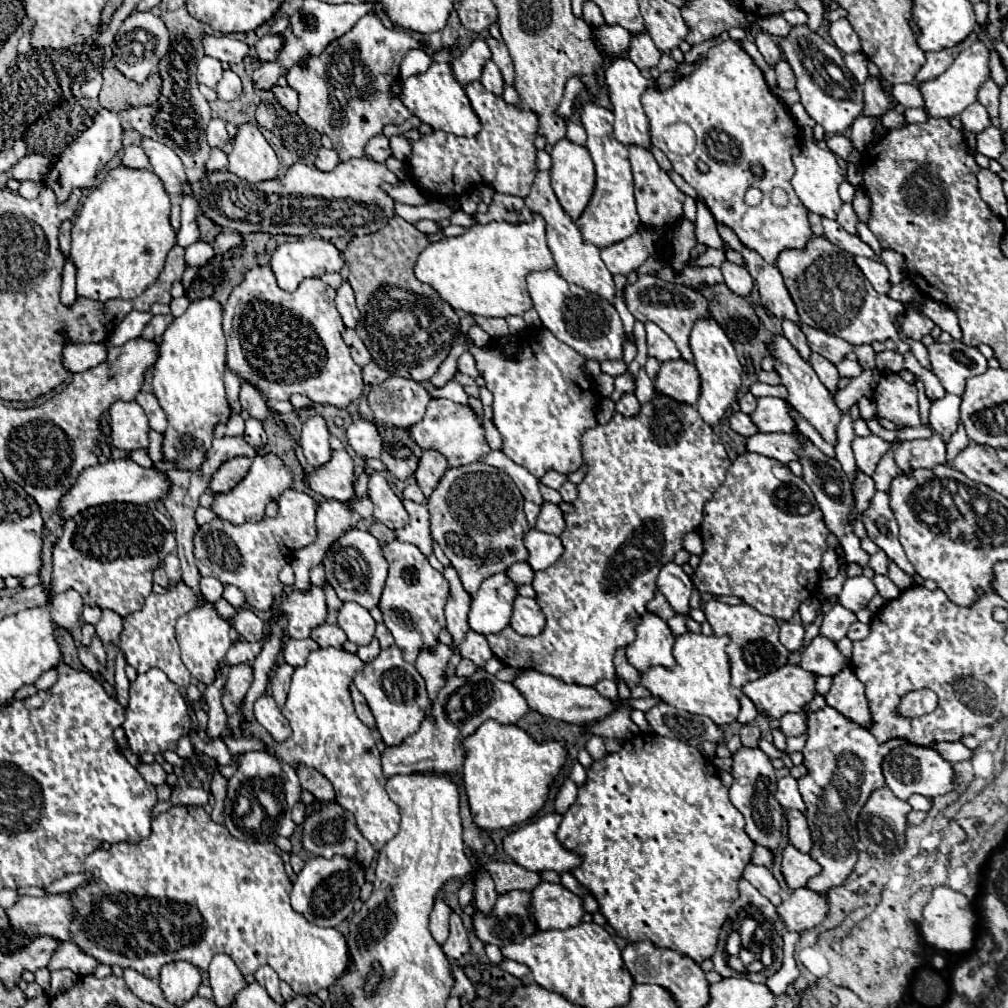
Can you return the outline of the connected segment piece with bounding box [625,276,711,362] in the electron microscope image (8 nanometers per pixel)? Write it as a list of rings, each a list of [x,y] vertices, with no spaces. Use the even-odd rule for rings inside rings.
[[[641,276],[635,284],[631,284],[625,290],[625,298],[627,298],[629,312],[637,320],[641,320],[641,322],[651,320],[657,326],[661,326],[661,330],[667,332],[673,338],[673,342],[677,342],[681,358],[685,358],[689,362],[693,360],[693,354],[691,354],[691,348],[689,348],[689,332],[701,316],[711,316],[709,300],[701,292],[691,290],[687,286],[681,286],[681,284],[663,282],[661,278],[655,278],[655,276]]]

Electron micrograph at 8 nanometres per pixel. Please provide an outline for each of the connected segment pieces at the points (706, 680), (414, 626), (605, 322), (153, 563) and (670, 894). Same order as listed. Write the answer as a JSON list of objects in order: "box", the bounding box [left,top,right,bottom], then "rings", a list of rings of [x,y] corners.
[{"box":[641,632,739,724],"rings":[[[687,632],[675,640],[673,656],[677,664],[673,668],[655,666],[649,668],[641,676],[641,684],[651,690],[653,696],[661,698],[665,704],[671,704],[679,710],[701,714],[711,718],[715,724],[731,724],[739,716],[739,698],[731,692],[731,666],[729,656],[725,652],[725,646],[729,644],[729,636],[705,636],[705,634],[693,634]]]},{"box":[379,540,449,664],"rings":[[[393,540],[383,548],[383,554],[389,562],[389,576],[379,600],[379,610],[383,614],[383,624],[393,634],[395,644],[403,650],[403,660],[413,664],[421,648],[431,648],[439,642],[437,636],[445,628],[443,608],[449,598],[449,582],[413,544]]]},{"box":[527,270,623,362],"rings":[[[555,270],[527,274],[527,286],[543,326],[551,330],[555,338],[571,346],[585,360],[603,362],[603,360],[623,358],[623,324],[613,304],[609,304],[607,300],[601,300],[599,296],[575,284],[565,282],[565,278],[559,276]]]},{"box":[51,504,175,618],"rings":[[[103,504],[87,508],[65,522],[63,536],[53,546],[51,594],[73,588],[83,596],[87,606],[99,606],[103,610],[109,608],[125,618],[127,614],[133,614],[143,608],[145,598],[151,594],[153,570],[163,564],[165,556],[171,552],[175,552],[173,526],[169,518],[157,508],[137,504]]]},{"box":[557,734,755,964],"rings":[[[641,734],[641,736],[647,736],[647,738],[639,738],[639,748],[637,748],[637,744],[633,746],[631,742],[625,742],[619,752],[607,754],[601,762],[597,760],[591,764],[591,768],[587,770],[587,784],[583,788],[579,788],[577,800],[563,814],[563,822],[559,824],[557,838],[563,842],[563,846],[567,846],[567,848],[571,848],[583,856],[583,864],[577,870],[573,870],[573,876],[585,888],[591,890],[591,894],[599,902],[601,914],[617,930],[619,936],[623,936],[627,942],[653,940],[657,946],[677,950],[685,956],[691,956],[697,964],[701,964],[705,958],[711,958],[715,952],[721,926],[729,916],[731,904],[739,896],[737,882],[743,874],[743,868],[751,862],[751,852],[753,852],[755,844],[745,834],[745,830],[743,830],[745,820],[743,820],[741,812],[737,808],[733,808],[733,804],[729,800],[729,790],[721,784],[715,766],[709,760],[705,760],[695,746],[689,746],[681,740],[657,736],[657,734]]]}]

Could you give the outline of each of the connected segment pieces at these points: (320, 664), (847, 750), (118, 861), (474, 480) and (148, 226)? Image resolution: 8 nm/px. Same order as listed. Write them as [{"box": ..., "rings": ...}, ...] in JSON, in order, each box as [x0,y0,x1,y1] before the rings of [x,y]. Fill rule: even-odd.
[{"box":[241,648,399,850],"rings":[[[321,648],[311,652],[307,664],[295,668],[287,704],[281,710],[293,728],[293,736],[277,744],[257,722],[243,724],[241,732],[247,738],[261,738],[271,754],[291,766],[297,766],[299,762],[321,770],[321,774],[335,786],[335,800],[345,810],[353,812],[363,836],[375,850],[381,850],[399,832],[399,808],[385,792],[387,778],[381,772],[381,752],[377,750],[371,730],[357,718],[349,694],[349,686],[361,668],[363,662],[359,656],[341,648]]]},{"box":[799,706,903,894],"rings":[[[831,706],[809,714],[809,736],[803,748],[803,764],[809,772],[799,778],[799,790],[807,804],[807,820],[813,836],[811,858],[817,860],[823,870],[819,876],[809,880],[807,888],[825,894],[827,890],[843,884],[845,876],[853,870],[853,864],[857,862],[857,816],[871,792],[885,786],[881,762],[891,748],[901,744],[903,740],[879,744],[869,730],[847,720]],[[829,794],[839,794],[841,802],[835,804],[829,800]]]},{"box":[71,806,349,994],"rings":[[[173,806],[167,812],[159,814],[153,824],[151,824],[151,834],[137,842],[137,844],[129,844],[129,842],[117,842],[113,844],[109,850],[105,848],[97,848],[93,854],[87,856],[85,860],[85,868],[93,874],[93,882],[87,886],[81,886],[77,890],[73,890],[73,904],[75,904],[75,920],[71,922],[71,938],[77,942],[77,946],[87,952],[89,956],[97,958],[101,964],[109,964],[115,966],[119,964],[121,968],[133,968],[137,972],[141,972],[147,978],[155,978],[159,976],[161,968],[165,964],[177,962],[177,960],[189,960],[193,966],[207,970],[211,964],[211,958],[219,952],[225,952],[227,956],[233,958],[233,962],[237,964],[237,968],[241,970],[241,974],[253,974],[257,970],[257,966],[269,964],[281,980],[285,980],[295,992],[299,994],[315,994],[321,988],[329,988],[331,984],[335,984],[335,980],[339,976],[345,974],[347,966],[349,966],[349,952],[347,952],[347,942],[341,936],[341,932],[337,932],[335,928],[321,928],[315,926],[313,922],[305,920],[305,916],[297,914],[291,904],[289,904],[289,892],[293,888],[293,882],[289,880],[289,876],[285,874],[283,868],[283,860],[279,858],[279,854],[275,852],[275,844],[249,844],[243,840],[237,840],[229,834],[229,830],[221,824],[215,824],[211,820],[211,816],[201,808],[201,806]]]},{"box":[427,462,529,598],"rings":[[[473,462],[467,466],[449,468],[445,476],[441,478],[439,486],[427,500],[427,508],[431,512],[431,534],[433,540],[443,548],[445,556],[451,560],[451,566],[457,570],[461,584],[465,592],[473,598],[481,582],[493,574],[507,572],[509,564],[525,562],[529,558],[529,552],[525,552],[523,536],[529,532],[529,524],[525,520],[523,512],[523,496],[519,488],[513,484],[511,476],[501,472],[499,468],[493,468],[485,462]]]},{"box":[71,166,177,302],"rings":[[[117,166],[105,180],[93,188],[73,224],[71,260],[77,266],[77,294],[107,302],[111,298],[137,298],[149,288],[165,266],[167,252],[177,244],[175,230],[169,224],[169,194],[153,170]]]}]

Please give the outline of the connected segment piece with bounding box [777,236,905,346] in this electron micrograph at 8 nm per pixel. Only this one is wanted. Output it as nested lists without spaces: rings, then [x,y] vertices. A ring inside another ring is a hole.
[[[813,236],[805,250],[785,250],[777,258],[777,268],[785,280],[785,286],[797,306],[797,312],[803,320],[803,324],[811,328],[819,328],[827,334],[839,336],[847,340],[853,346],[861,344],[873,344],[873,342],[885,342],[887,338],[899,340],[899,326],[905,316],[905,304],[891,300],[889,296],[877,294],[869,280],[863,276],[863,272],[857,268],[853,256],[849,252],[841,252],[835,244],[825,240],[823,236]]]

